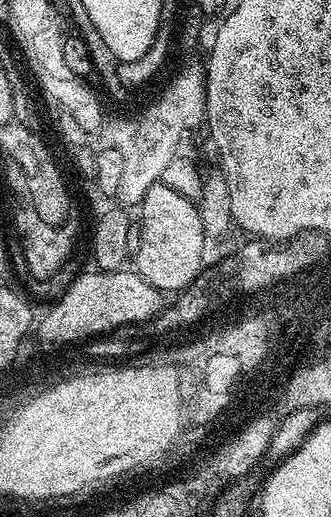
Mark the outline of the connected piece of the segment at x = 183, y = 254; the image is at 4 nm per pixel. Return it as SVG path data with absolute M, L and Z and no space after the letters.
M164 182L156 183L140 202L141 245L134 255L135 270L162 293L179 293L191 285L204 263L206 236L199 206Z

